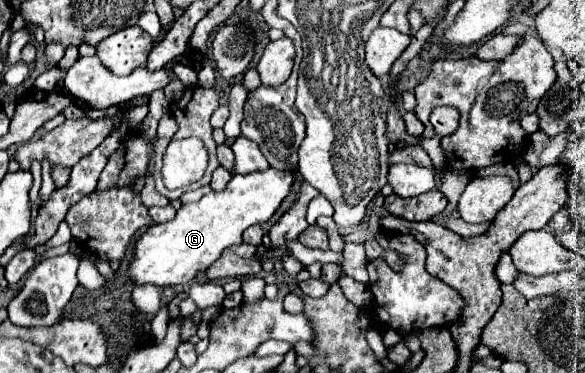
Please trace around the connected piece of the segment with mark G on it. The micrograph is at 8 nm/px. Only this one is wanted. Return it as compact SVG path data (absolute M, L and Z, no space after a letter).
M264 170L252 174L234 174L222 192L208 192L194 204L182 204L176 218L164 224L154 224L134 244L134 254L128 266L128 280L134 286L154 284L160 288L188 284L200 270L208 270L224 248L242 242L242 232L252 224L264 224L288 196L292 174L280 170Z

